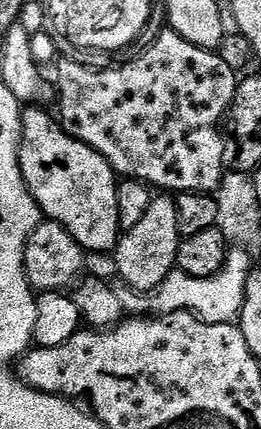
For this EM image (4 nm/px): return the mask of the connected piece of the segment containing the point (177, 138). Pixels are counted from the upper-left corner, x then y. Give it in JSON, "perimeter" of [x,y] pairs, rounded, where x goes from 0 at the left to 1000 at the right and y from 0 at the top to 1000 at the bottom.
{"perimeter":[[[651,65],[632,68],[632,79],[605,82],[510,145],[483,147],[475,156],[429,154],[418,163],[349,163],[345,156],[318,154],[307,145],[245,145],[218,159],[215,182],[207,179],[207,200],[222,212],[222,238],[230,228],[222,282],[261,315],[291,322],[314,336],[360,345],[360,354],[387,359],[464,417],[525,415],[602,445],[670,448],[674,452],[709,452],[713,448],[812,452],[843,441],[843,429],[866,408],[858,331],[843,324],[843,282],[854,275],[862,282],[866,268],[889,254],[908,198],[908,166],[889,163],[881,149],[866,149],[831,119],[759,112],[743,103],[728,103],[728,93],[697,93],[697,84],[682,84]]]}

